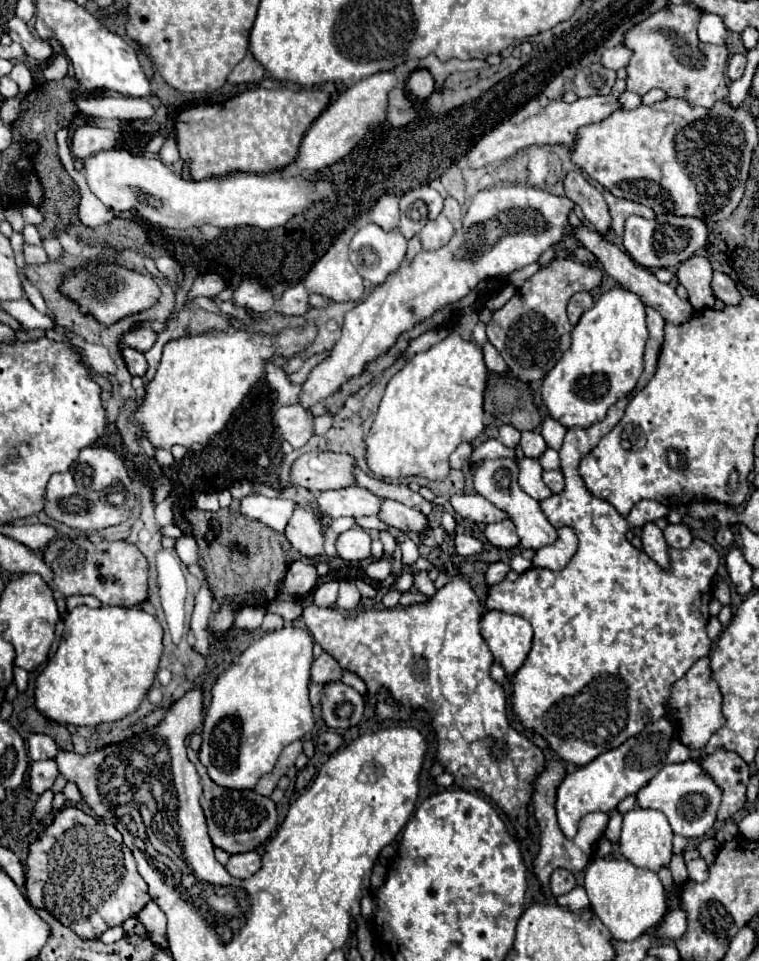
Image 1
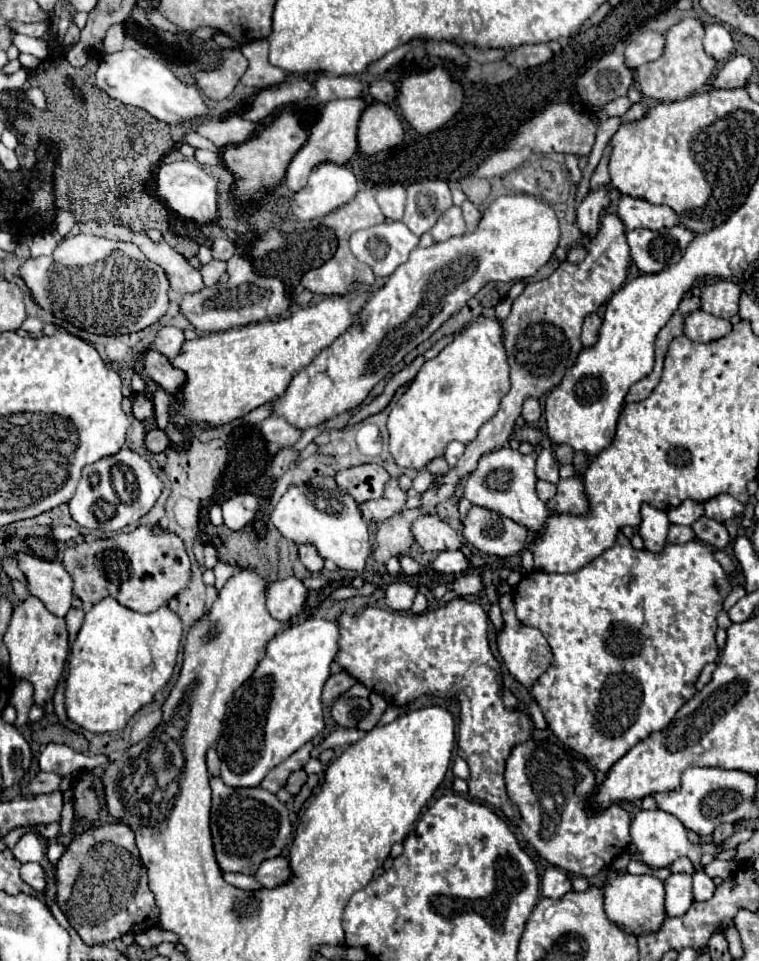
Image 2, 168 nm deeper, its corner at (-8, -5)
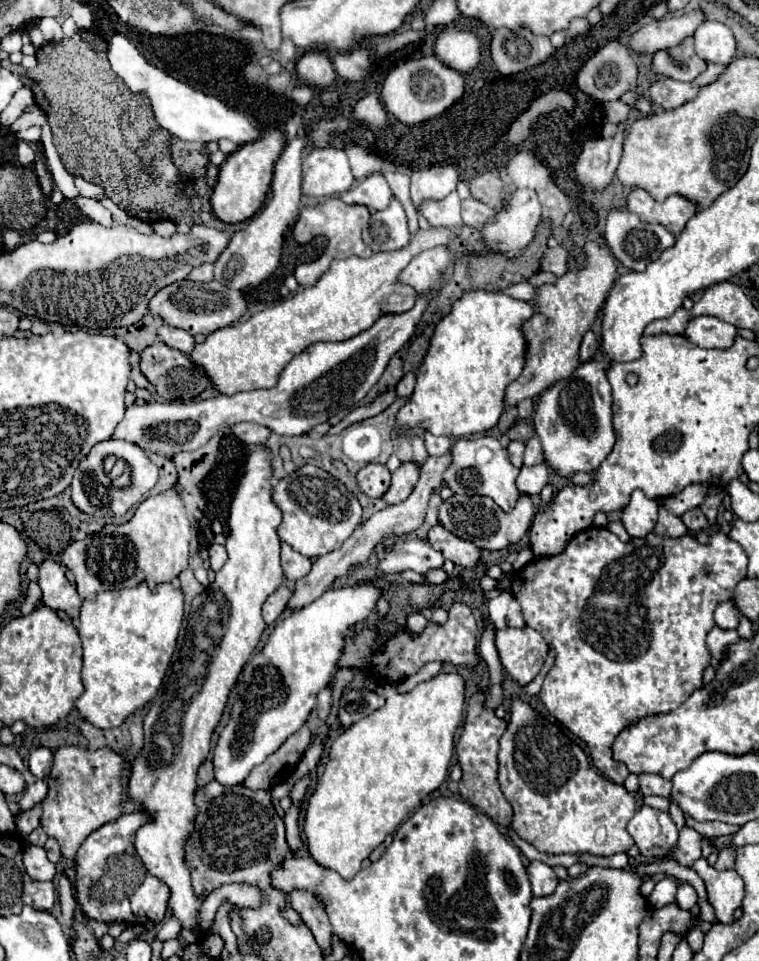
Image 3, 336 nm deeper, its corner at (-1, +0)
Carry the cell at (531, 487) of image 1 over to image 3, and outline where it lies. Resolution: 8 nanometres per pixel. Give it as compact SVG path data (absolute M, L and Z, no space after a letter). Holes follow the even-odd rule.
M544 463L532 465L532 467L522 467L520 475L516 477L518 491L522 491L526 495L538 495L546 483L548 483L548 467Z

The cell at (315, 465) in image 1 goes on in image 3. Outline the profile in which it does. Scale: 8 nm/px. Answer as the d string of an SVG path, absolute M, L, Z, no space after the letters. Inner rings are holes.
M370 463L360 469L356 479L362 493L366 493L368 497L382 497L390 487L390 471L386 469L386 465Z

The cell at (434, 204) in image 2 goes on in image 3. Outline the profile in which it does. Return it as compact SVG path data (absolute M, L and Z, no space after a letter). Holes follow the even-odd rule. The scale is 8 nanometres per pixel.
M454 163L418 169L412 175L410 185L412 203L418 205L424 199L444 199L456 189L458 181L460 181L460 167L456 167Z

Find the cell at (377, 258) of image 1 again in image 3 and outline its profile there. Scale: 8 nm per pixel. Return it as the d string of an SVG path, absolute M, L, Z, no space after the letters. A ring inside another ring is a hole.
M392 197L390 205L384 211L376 211L370 217L370 225L368 231L364 231L364 239L374 253L396 251L408 245L410 241L408 219L402 203L396 197Z

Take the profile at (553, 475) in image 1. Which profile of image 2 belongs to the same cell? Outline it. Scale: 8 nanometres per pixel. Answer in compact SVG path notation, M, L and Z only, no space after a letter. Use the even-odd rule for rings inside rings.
M541 448L539 450L539 458L537 458L537 478L539 480L545 480L545 482L551 482L551 484L557 484L561 478L559 478L559 468L557 468L557 462L555 462L555 456L549 448Z

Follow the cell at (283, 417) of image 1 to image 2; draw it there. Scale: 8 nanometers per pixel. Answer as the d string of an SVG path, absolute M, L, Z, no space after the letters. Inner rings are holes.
M271 416L261 422L261 432L269 444L279 444L279 446L293 446L301 440L303 430L287 424L281 416Z

